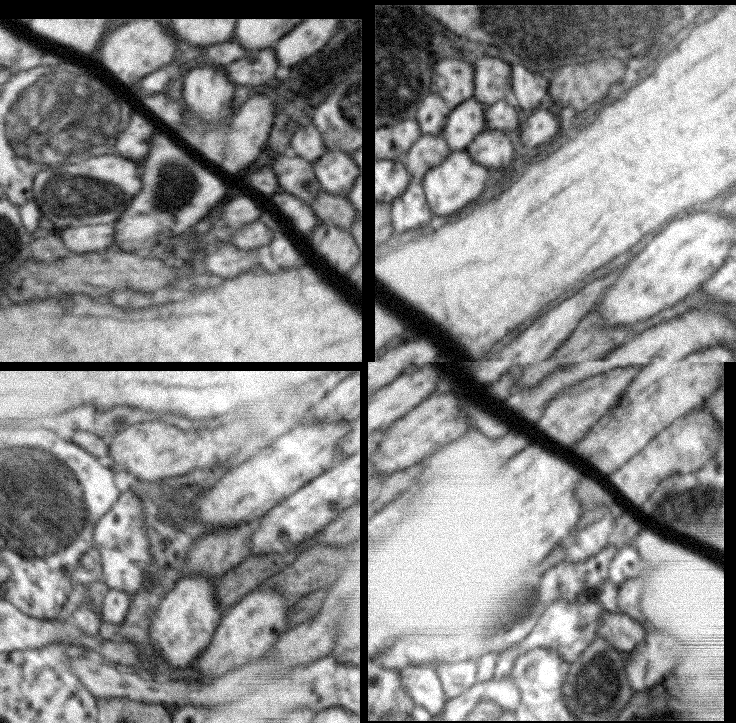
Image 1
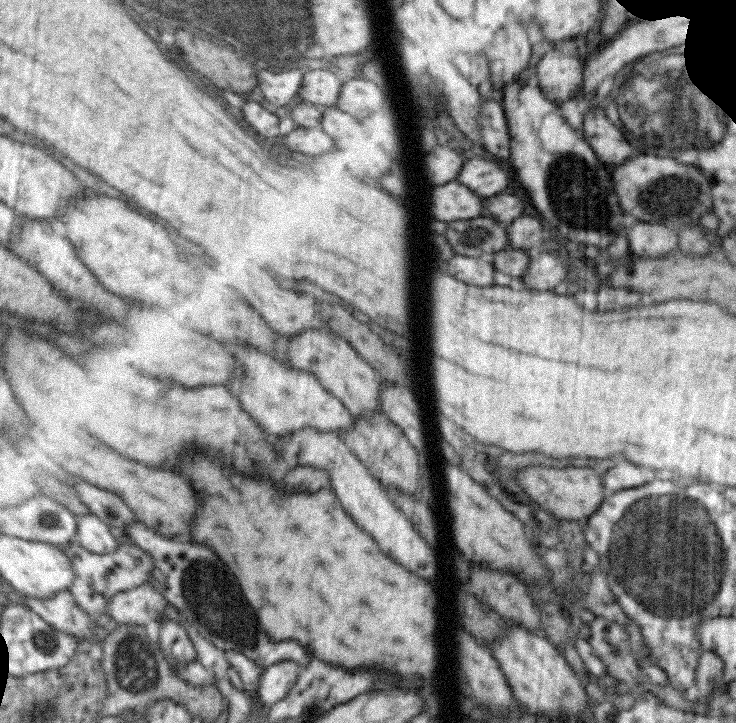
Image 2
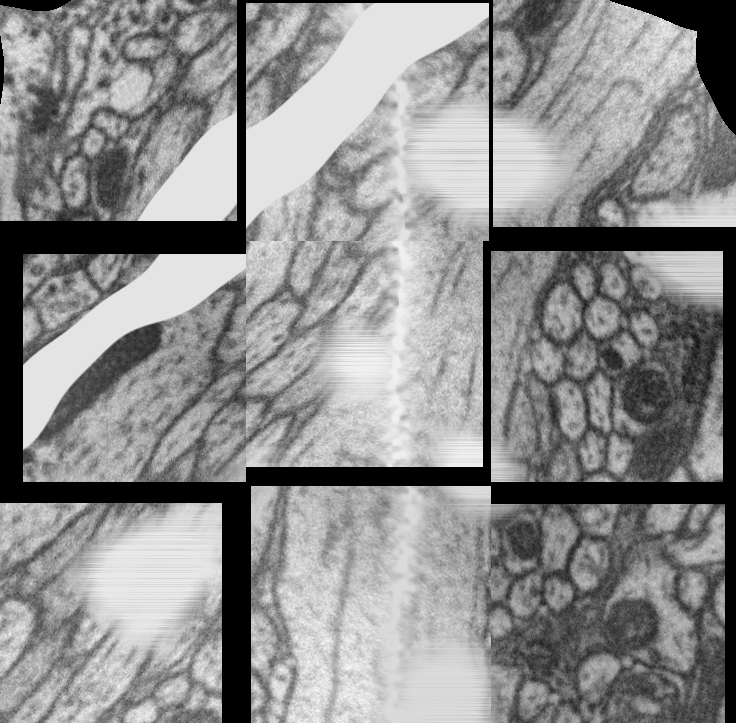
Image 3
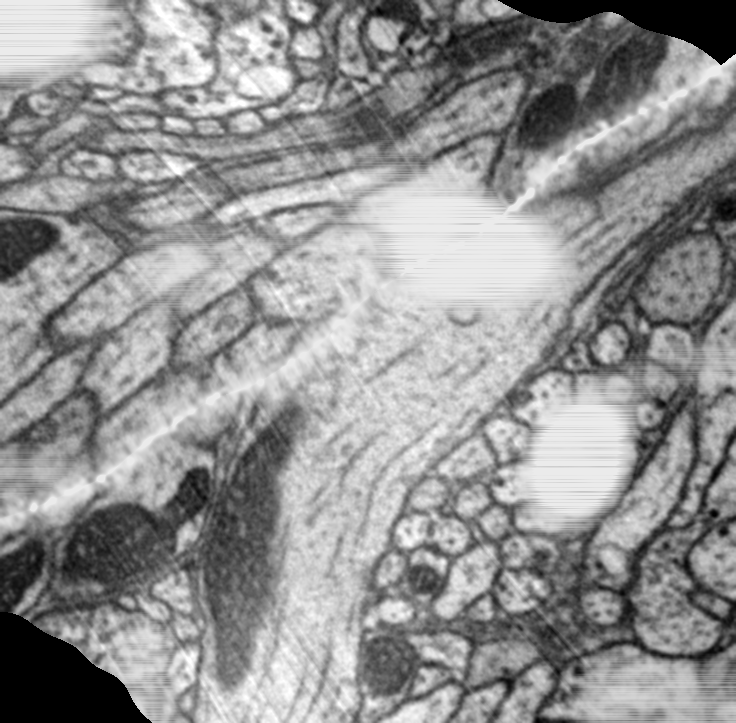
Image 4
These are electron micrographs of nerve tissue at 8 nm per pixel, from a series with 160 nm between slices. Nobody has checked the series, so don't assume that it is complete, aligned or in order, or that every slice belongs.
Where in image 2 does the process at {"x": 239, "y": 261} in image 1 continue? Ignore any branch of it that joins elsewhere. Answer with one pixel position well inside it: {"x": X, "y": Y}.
{"x": 546, "y": 271}

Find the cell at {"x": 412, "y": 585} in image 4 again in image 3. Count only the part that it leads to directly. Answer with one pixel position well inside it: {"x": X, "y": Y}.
{"x": 526, "y": 594}

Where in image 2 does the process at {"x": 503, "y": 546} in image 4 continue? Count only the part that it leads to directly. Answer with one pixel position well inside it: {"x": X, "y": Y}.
{"x": 440, "y": 166}

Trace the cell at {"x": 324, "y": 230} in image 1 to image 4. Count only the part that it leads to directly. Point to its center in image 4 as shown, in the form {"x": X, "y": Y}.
{"x": 467, "y": 461}

